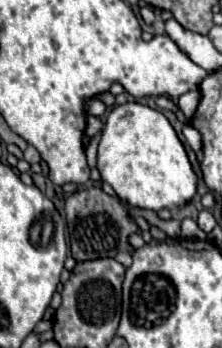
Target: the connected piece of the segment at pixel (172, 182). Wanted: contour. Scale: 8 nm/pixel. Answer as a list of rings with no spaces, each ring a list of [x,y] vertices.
[[[125,103],[109,113],[101,131],[97,169],[119,199],[139,209],[181,209],[197,195],[197,175],[183,143],[167,117],[147,105]]]

